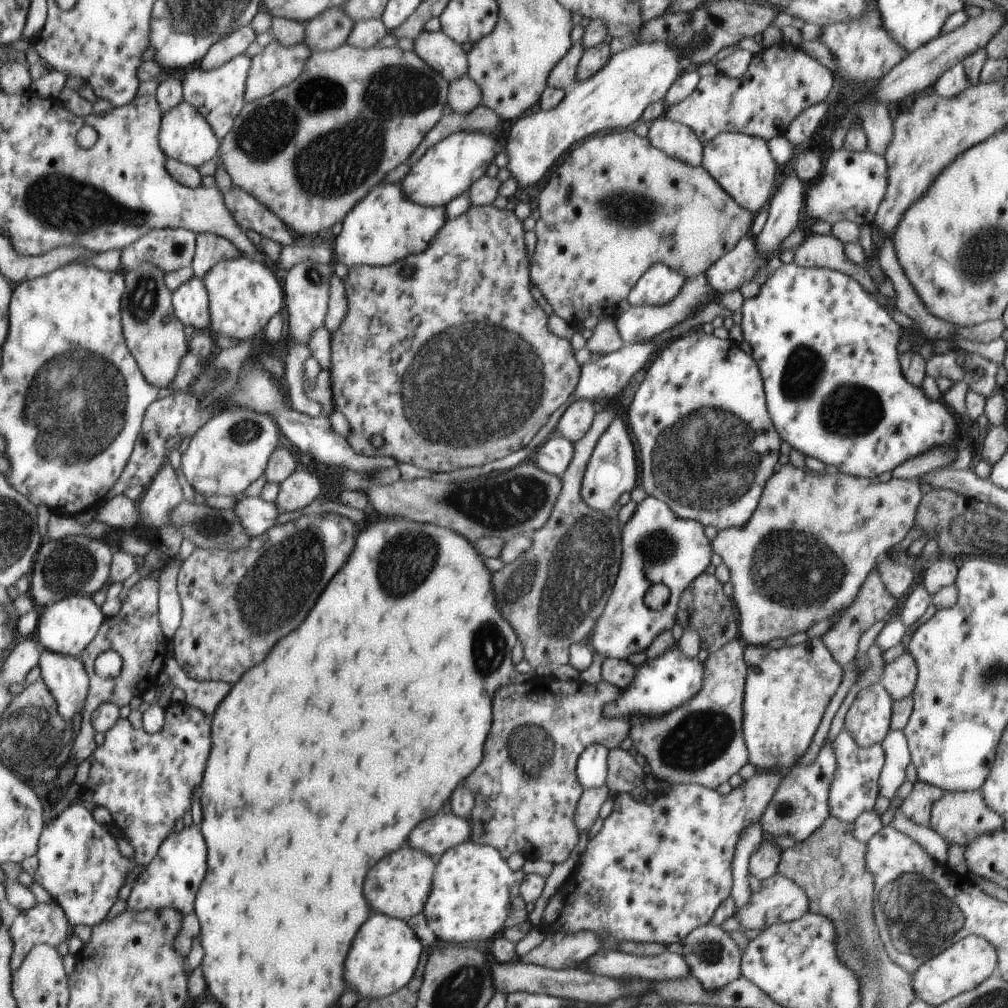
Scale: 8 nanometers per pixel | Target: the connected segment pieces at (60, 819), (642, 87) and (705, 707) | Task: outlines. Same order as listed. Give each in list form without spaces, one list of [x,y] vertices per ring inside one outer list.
[[[75,801],[68,806],[45,829],[37,852],[39,868],[33,880],[37,882],[56,902],[69,918],[70,924],[93,927],[102,923],[114,906],[114,896],[124,884],[126,874],[136,866],[136,861],[124,858],[118,852],[116,840],[96,824],[90,812]]]
[[[635,43],[620,53],[612,55],[606,67],[589,80],[580,84],[576,82],[566,91],[565,98],[553,110],[538,110],[534,114],[522,116],[520,120],[516,119],[510,126],[505,154],[508,155],[508,171],[518,184],[518,192],[538,184],[550,172],[550,168],[554,168],[558,160],[577,142],[582,143],[585,139],[604,134],[606,130],[628,129],[628,126],[638,124],[644,110],[650,104],[665,99],[668,90],[675,84],[680,74],[682,74],[681,57],[675,49],[665,43]]]
[[[738,637],[710,653],[704,664],[702,689],[682,707],[658,719],[630,718],[633,752],[644,756],[646,770],[658,781],[691,783],[716,791],[749,762],[742,729],[747,674],[744,650],[745,643]]]

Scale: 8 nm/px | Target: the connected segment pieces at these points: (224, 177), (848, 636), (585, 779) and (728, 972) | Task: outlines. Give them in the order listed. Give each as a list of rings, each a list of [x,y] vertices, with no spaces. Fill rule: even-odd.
[[[221,160],[214,177],[216,187],[224,198],[226,209],[245,232],[251,230],[282,246],[294,244],[294,234],[290,228],[286,227],[264,204],[235,186],[223,168]]]
[[[874,568],[866,578],[864,584],[862,584],[854,603],[838,614],[839,620],[835,621],[835,624],[831,626],[831,629],[822,638],[825,648],[840,667],[846,667],[855,658],[856,654],[858,654],[857,643],[865,630],[879,620],[887,621],[891,619],[895,616],[898,608],[898,600],[888,593],[881,578],[878,577],[877,569]]]
[[[593,745],[580,754],[575,772],[583,789],[599,788],[607,782],[608,752],[604,745]]]
[[[709,923],[707,926],[696,928],[684,938],[682,943],[680,954],[686,960],[691,974],[699,981],[704,991],[716,993],[742,976],[741,953],[730,934],[719,926]]]

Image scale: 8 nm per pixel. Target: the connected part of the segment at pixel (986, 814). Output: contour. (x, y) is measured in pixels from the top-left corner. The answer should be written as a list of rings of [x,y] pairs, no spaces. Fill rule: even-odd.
[[[944,791],[943,796],[936,800],[931,807],[931,820],[929,828],[934,830],[942,839],[948,843],[967,846],[979,835],[990,835],[995,831],[1003,829],[1004,820],[986,806],[980,791]]]

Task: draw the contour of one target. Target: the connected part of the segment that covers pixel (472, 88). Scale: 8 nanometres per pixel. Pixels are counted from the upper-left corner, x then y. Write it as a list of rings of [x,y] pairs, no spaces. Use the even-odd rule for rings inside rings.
[[[467,75],[449,84],[447,104],[454,113],[470,114],[475,109],[482,108],[482,94],[478,84]]]

